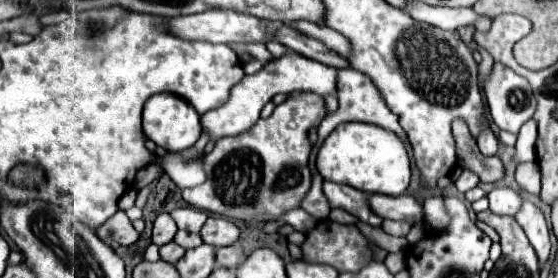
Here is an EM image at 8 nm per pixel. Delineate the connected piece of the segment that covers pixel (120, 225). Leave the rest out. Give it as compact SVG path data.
M117 211L111 219L107 219L107 221L97 229L97 235L99 235L103 241L107 241L107 237L109 237L109 239L113 239L113 241L117 241L119 245L125 247L137 243L137 239L139 239L139 233L137 233L135 227L131 225L131 221L129 221L129 217L125 215L125 211Z

